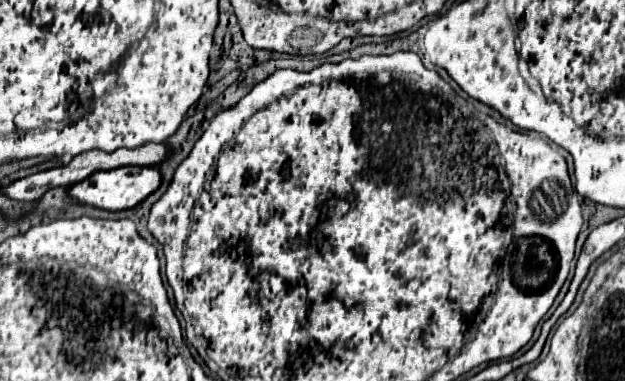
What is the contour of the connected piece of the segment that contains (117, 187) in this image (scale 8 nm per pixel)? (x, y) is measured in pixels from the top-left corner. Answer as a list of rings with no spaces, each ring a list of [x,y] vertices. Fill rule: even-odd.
[[[122,166],[116,170],[108,170],[108,172],[94,172],[92,176],[88,176],[84,182],[78,182],[74,186],[70,186],[70,198],[74,198],[76,202],[82,204],[90,204],[96,208],[104,208],[104,210],[128,210],[134,208],[136,204],[140,204],[142,200],[146,200],[152,192],[156,192],[162,184],[162,176],[158,168],[150,168],[150,166]]]

